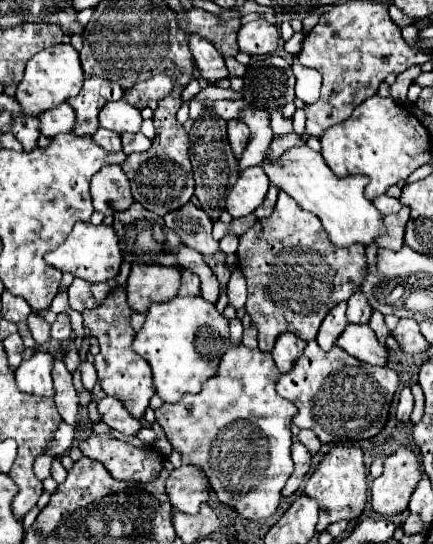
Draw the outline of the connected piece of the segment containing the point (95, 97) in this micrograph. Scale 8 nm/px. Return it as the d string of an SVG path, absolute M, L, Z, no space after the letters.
M89 76L83 82L83 88L77 96L67 100L67 104L75 110L77 122L75 128L71 130L75 136L91 136L95 130L99 130L99 120L97 114L109 100L119 100L123 98L123 90L117 82L99 78L99 76Z

